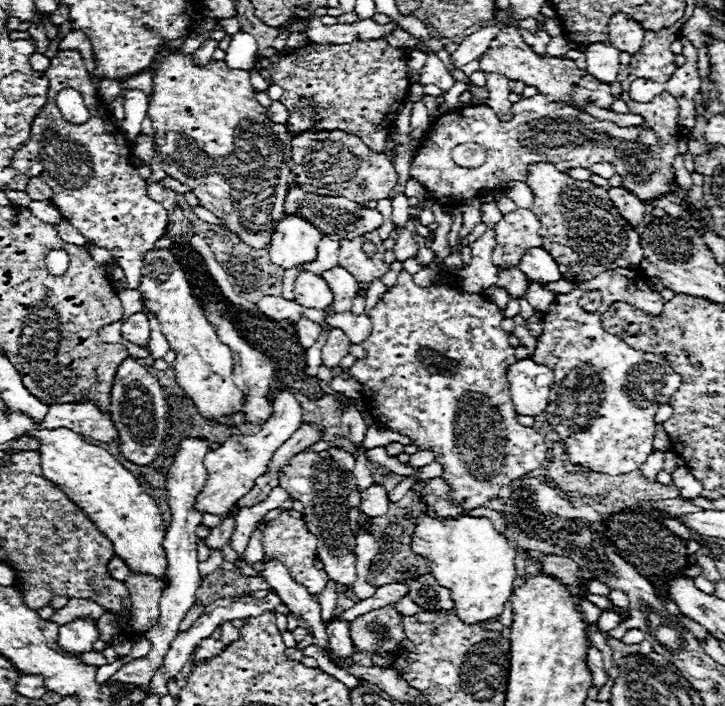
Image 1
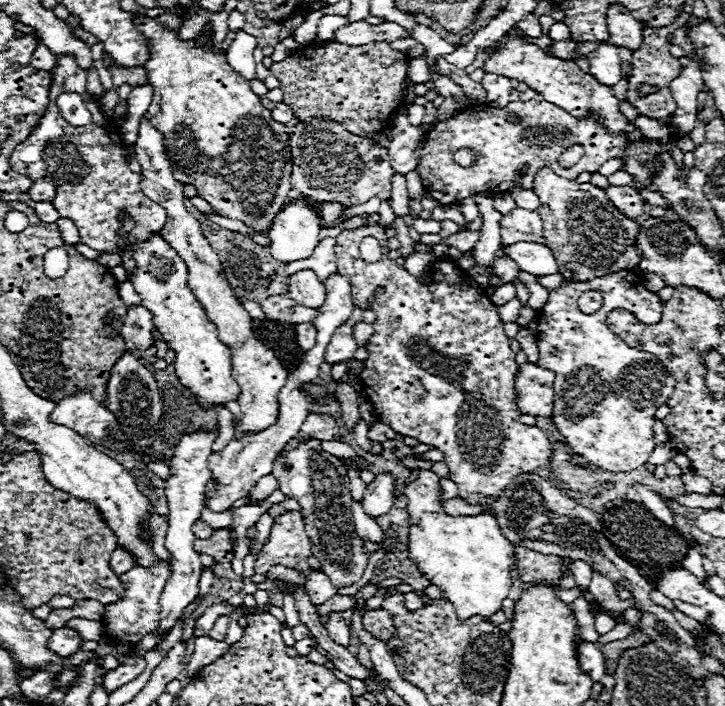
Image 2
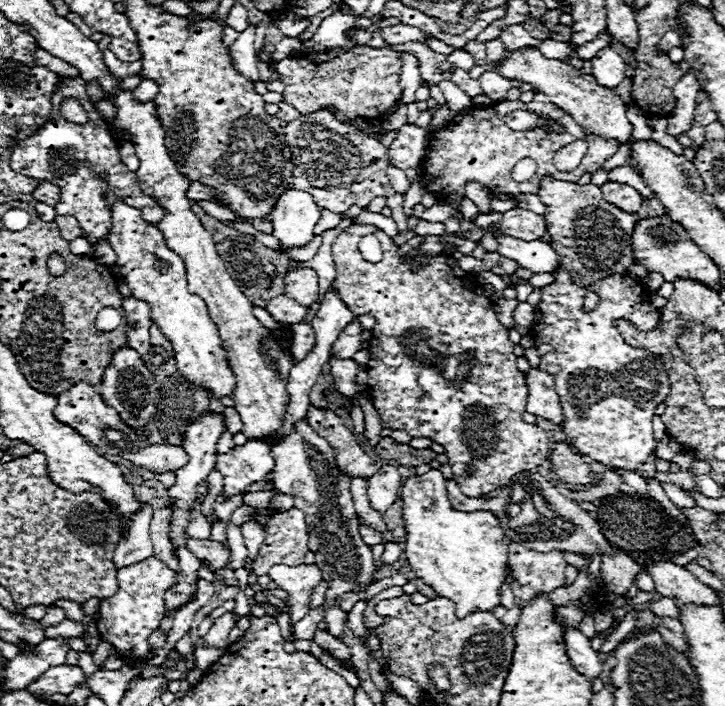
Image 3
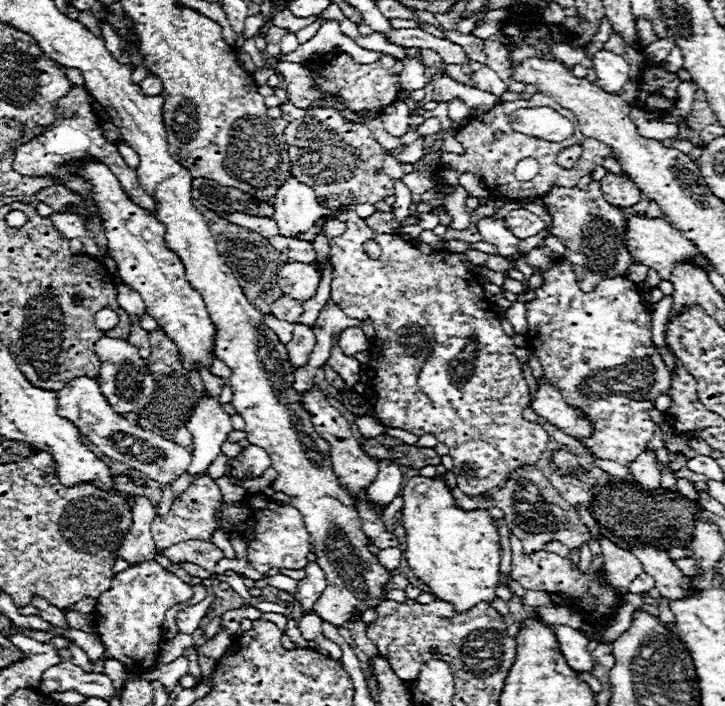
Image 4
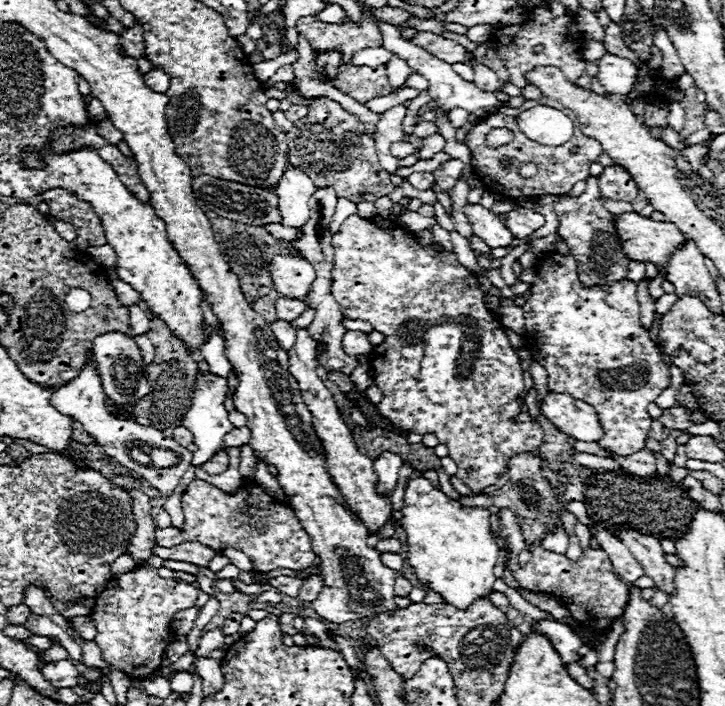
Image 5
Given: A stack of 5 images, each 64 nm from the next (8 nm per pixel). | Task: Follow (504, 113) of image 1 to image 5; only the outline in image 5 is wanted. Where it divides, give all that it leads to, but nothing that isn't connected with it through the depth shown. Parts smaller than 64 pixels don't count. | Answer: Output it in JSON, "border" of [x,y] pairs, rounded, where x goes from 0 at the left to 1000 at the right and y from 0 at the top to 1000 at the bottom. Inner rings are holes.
{"border":[[[657,91],[654,93],[654,113],[651,113],[659,125],[668,125],[670,130],[687,130],[692,125],[687,108],[681,99],[676,99],[668,91]]]}

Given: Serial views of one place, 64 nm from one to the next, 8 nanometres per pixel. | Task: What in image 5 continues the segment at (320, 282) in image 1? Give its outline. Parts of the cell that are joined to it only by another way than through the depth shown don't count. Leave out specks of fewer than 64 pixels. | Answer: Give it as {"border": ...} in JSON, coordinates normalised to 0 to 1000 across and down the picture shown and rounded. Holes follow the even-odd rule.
{"border":[[[378,363],[372,371],[378,408],[397,422],[419,425],[425,419],[430,399],[436,397],[433,377],[419,365],[406,363]]]}

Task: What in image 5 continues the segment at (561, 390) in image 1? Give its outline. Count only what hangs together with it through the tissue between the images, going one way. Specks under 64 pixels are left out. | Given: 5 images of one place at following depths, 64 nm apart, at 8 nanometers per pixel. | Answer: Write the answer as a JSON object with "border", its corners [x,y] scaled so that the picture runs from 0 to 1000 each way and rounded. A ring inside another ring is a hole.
{"border":[[[756,357],[742,371],[739,382],[742,385],[731,408],[734,419],[723,431],[723,487],[734,499],[734,507],[753,521],[756,550],[761,555],[794,561],[794,567],[806,567],[822,578],[822,586],[828,586],[828,598],[833,601],[833,618],[825,623],[833,637],[852,646],[869,646],[886,637],[899,601],[894,572],[899,572],[905,561],[924,547],[924,527],[897,482],[897,467],[883,459],[877,399],[852,397],[819,408],[803,408],[794,385],[794,368],[786,360],[767,357]]]}

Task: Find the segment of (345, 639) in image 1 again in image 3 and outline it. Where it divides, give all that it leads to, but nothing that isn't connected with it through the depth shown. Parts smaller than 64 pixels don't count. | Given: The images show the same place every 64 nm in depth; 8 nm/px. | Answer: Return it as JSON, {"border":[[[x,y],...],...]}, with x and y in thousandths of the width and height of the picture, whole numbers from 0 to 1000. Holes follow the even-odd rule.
{"border":[[[422,595],[411,598],[408,601],[408,609],[392,620],[386,620],[378,635],[375,635],[375,649],[381,654],[378,660],[378,691],[386,694],[389,700],[400,700],[406,703],[406,717],[411,722],[419,725],[422,731],[422,742],[425,742],[425,754],[430,756],[430,771],[428,771],[428,779],[436,785],[436,802],[441,805],[444,816],[455,824],[455,836],[450,841],[450,853],[447,856],[455,856],[450,861],[450,873],[447,873],[447,881],[452,884],[452,895],[461,901],[461,904],[472,905],[473,894],[477,884],[477,867],[469,864],[461,850],[469,844],[469,841],[477,841],[477,839],[486,839],[486,836],[497,836],[502,830],[508,830],[513,824],[513,813],[519,807],[519,799],[516,799],[516,790],[513,790],[513,782],[510,782],[510,773],[505,773],[499,768],[499,759],[494,754],[494,734],[491,734],[491,722],[488,722],[488,711],[486,711],[486,703],[483,703],[483,674],[474,671],[466,660],[463,660],[463,649],[461,649],[461,640],[455,635],[455,629],[436,618],[436,612],[422,601]]]}

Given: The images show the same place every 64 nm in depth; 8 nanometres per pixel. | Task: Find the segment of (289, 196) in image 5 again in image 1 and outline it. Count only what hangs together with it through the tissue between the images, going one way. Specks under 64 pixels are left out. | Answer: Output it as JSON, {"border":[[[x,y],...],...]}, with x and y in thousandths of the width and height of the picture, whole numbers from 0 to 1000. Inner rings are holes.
{"border":[[[392,306],[375,331],[372,368],[392,382],[414,380],[436,368],[441,340],[444,331],[428,314],[411,306]]]}

